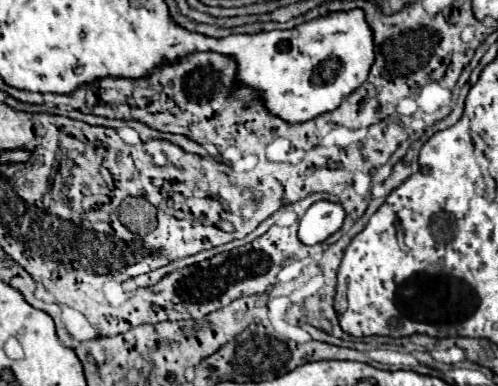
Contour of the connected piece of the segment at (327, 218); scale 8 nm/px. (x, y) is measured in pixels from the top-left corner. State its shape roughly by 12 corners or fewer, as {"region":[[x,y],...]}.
{"region":[[318,200],[300,218],[298,238],[320,244],[340,230],[342,204]]}

